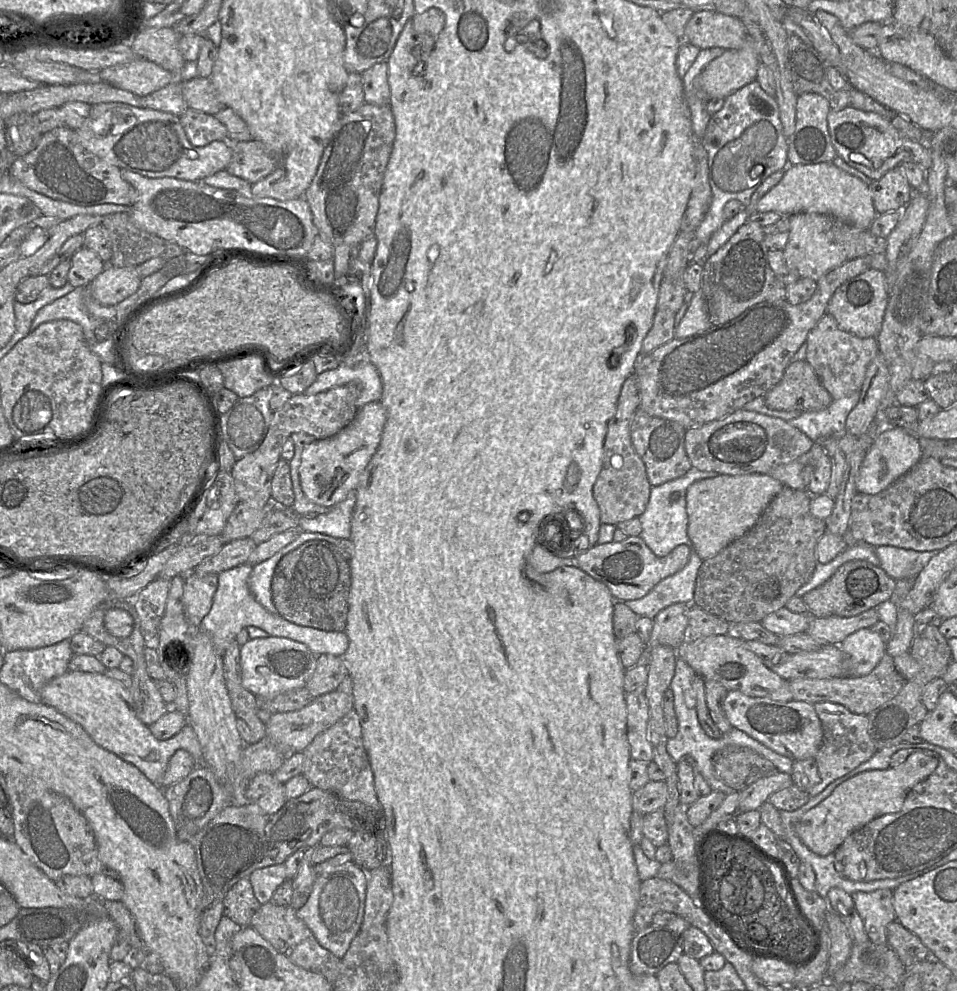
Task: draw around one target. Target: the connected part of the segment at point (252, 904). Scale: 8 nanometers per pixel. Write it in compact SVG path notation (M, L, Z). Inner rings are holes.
M249 878L239 880L224 898L224 916L232 919L241 927L249 927L261 903L254 895Z

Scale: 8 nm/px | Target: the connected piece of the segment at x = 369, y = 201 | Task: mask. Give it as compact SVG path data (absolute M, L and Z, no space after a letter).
M365 102L356 111L342 114L336 123L333 136L320 159L317 172L303 196L310 206L318 234L328 240L332 247L340 244L359 247L363 241L375 235L379 198L395 135L394 117L388 105L378 106Z

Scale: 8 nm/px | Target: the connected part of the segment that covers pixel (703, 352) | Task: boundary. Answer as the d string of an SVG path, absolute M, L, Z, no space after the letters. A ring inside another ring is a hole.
M871 254L847 261L829 271L818 280L812 297L801 304L792 305L787 300L759 303L739 317L687 338L673 338L649 353L639 356L634 375L640 391L639 409L645 413L679 423L685 429L722 419L744 409L746 403L764 396L783 377L795 353L806 342L810 331L827 313L827 306L835 291L848 280L869 270Z

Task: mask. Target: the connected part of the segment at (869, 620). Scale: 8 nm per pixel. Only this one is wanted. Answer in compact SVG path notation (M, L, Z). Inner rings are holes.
M876 609L852 617L812 618L806 633L821 645L840 645L849 635L863 628L871 628L878 621Z

